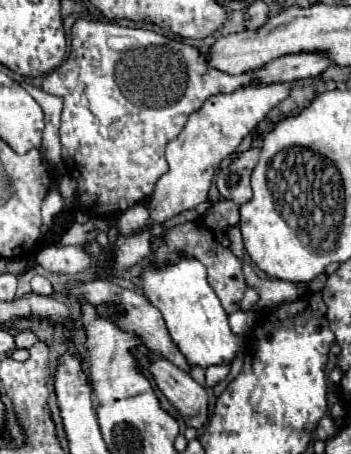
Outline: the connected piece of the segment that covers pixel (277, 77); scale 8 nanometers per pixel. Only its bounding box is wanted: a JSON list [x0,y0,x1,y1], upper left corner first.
[41,19,331,219]

